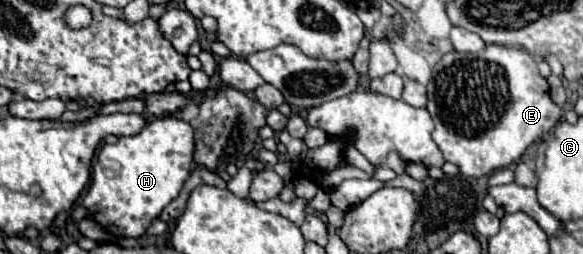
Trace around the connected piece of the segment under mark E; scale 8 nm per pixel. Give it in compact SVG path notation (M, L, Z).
M486 45L486 49L478 53L450 51L442 55L432 69L426 109L434 119L432 139L444 159L458 165L466 177L482 177L512 165L538 137L548 133L562 119L562 107L550 99L548 81L538 73L536 59L526 49L506 45Z

